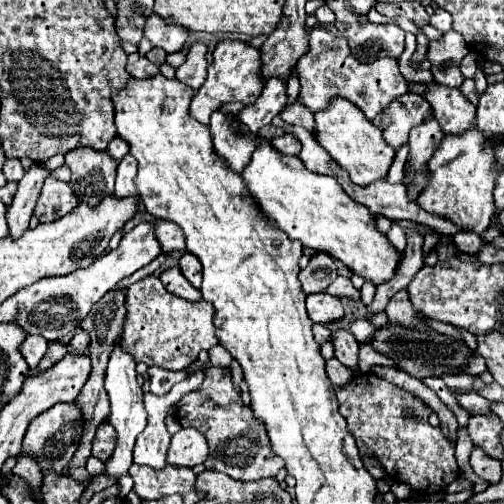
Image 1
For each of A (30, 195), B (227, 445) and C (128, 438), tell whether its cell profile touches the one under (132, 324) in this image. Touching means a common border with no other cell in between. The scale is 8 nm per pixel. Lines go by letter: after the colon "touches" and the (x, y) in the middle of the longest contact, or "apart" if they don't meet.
A: apart
B: touches (191, 362)
C: touches (127, 350)

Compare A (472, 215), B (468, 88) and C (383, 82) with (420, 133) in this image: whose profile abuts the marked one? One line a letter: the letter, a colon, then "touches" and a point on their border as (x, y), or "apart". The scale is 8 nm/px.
A: touches (427, 169)
B: apart
C: apart

